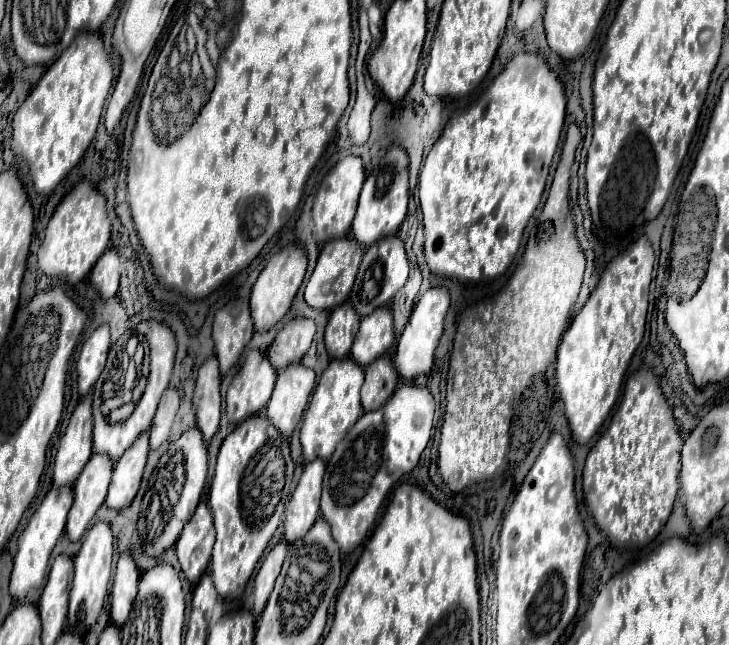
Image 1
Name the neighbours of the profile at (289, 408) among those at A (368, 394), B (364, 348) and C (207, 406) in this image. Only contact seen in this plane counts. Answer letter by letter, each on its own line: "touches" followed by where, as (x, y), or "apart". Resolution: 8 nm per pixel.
A: apart
B: apart
C: apart

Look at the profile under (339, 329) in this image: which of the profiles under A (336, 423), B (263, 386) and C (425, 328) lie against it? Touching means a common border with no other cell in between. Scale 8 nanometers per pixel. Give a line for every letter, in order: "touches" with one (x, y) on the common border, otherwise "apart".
A: touches (339, 359)
B: apart
C: apart

